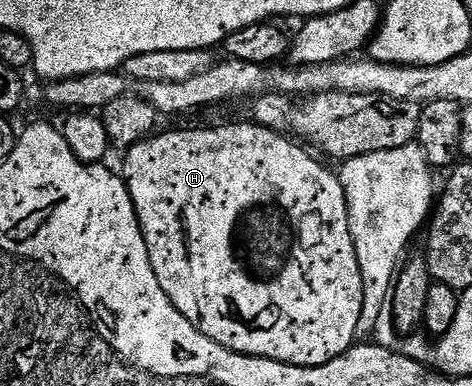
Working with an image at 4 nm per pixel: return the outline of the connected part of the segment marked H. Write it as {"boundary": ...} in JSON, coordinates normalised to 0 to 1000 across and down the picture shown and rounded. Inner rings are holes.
{"boundary":[[[519,316],[519,321],[483,321],[477,332],[407,332],[400,342],[347,342],[324,347],[297,365],[275,386],[269,386],[263,415],[263,438],[258,453],[265,477],[275,492],[275,513],[284,523],[284,544],[288,547],[288,573],[297,580],[297,593],[305,609],[309,627],[309,648],[318,658],[318,679],[326,689],[326,710],[335,720],[335,731],[343,741],[343,751],[360,772],[360,782],[394,826],[409,839],[419,858],[436,865],[436,876],[445,876],[453,886],[462,886],[475,902],[483,902],[492,912],[508,912],[515,922],[553,922],[559,933],[585,933],[593,943],[621,943],[633,953],[672,953],[684,943],[695,943],[708,927],[716,927],[727,912],[735,912],[748,899],[750,883],[756,878],[754,858],[758,855],[758,824],[767,813],[767,793],[771,790],[771,754],[767,751],[767,699],[758,689],[758,658],[750,648],[750,627],[742,606],[742,585],[737,583],[737,536],[733,534],[733,513],[729,510],[729,484],[720,477],[720,459],[710,443],[701,446],[695,435],[684,435],[672,407],[659,391],[646,389],[633,370],[621,368],[608,350],[591,342],[574,342],[568,332],[553,332],[549,321]]]}

